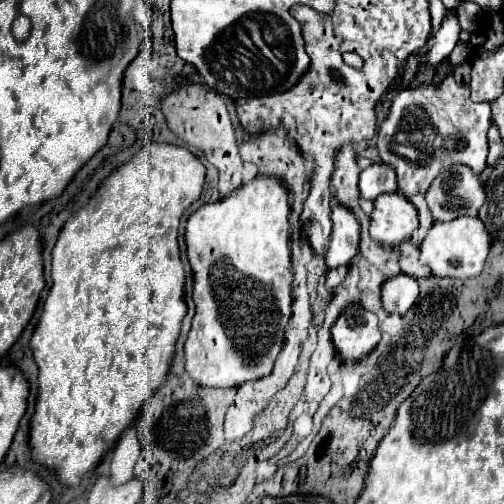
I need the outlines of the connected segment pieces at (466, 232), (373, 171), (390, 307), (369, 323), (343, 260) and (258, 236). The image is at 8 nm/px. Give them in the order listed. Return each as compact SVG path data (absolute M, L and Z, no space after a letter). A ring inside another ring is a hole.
M462 216L452 222L434 222L426 238L420 244L420 262L432 270L438 278L476 278L486 262L490 250L490 236L480 218Z
M374 164L360 174L358 188L364 200L376 200L380 194L396 192L396 174L386 164Z
M398 274L384 282L382 286L382 308L388 314L404 316L418 298L418 284L416 278Z
M350 304L332 326L332 342L342 360L360 360L380 342L378 318L360 304Z
M332 204L332 238L326 250L326 266L338 268L350 264L350 260L358 254L358 240L360 240L360 224L356 216L340 206Z
M256 176L252 182L242 184L240 188L236 188L228 198L214 202L214 204L206 204L202 208L198 208L186 222L186 246L188 246L188 262L192 266L194 272L194 304L196 304L196 314L192 320L192 328L188 332L188 338L184 342L184 370L186 374L192 378L194 384L198 386L206 386L206 388L238 388L246 382L256 382L260 378L266 378L268 374L272 374L274 362L284 346L286 340L286 328L288 328L288 320L292 314L292 264L290 264L290 224L288 224L288 216L290 216L290 202L288 202L288 190L286 186L276 180L276 178L268 178L268 176ZM238 274L252 278L256 282L238 282Z

